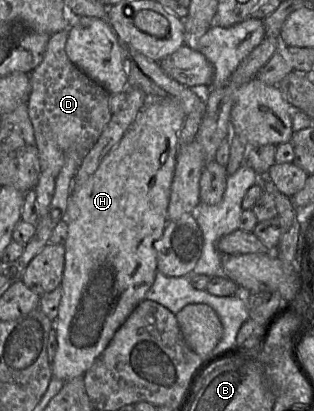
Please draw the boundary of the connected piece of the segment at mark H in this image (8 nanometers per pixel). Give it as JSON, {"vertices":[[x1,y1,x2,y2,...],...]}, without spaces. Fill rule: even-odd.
{"vertices":[[147,97,146,105,121,140,105,155,96,171,88,178,88,180,75,187,70,194,67,204,67,212,63,219,68,225,68,236,64,243,65,264,62,282,60,284,63,293,59,304,58,316,54,321,54,328,56,329,58,341,56,354,51,362,52,375,54,378,67,382,73,378,84,376,107,348,117,330,123,325,137,305,146,299,146,292,154,283,158,271,156,244,161,238,166,224,168,223,167,210,175,173,177,154,179,151,178,134,183,127,185,118,186,115,184,111,171,97]]}

